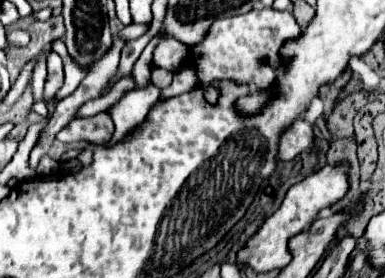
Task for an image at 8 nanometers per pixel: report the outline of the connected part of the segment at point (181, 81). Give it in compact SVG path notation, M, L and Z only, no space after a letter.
M184 65L184 67L180 67L180 69L174 73L172 85L166 87L166 89L162 89L158 101L166 101L166 99L170 99L170 97L176 97L176 95L180 95L180 93L184 93L184 91L188 91L188 89L194 89L194 85L196 85L194 67L192 67L192 65Z

